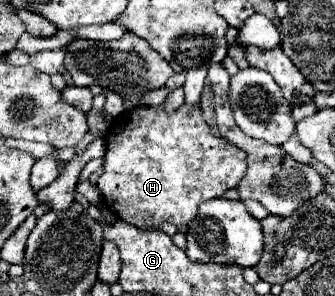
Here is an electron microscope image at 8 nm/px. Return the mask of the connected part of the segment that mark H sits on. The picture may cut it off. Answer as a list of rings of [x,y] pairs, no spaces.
[[[182,104],[180,108],[168,112],[160,106],[138,106],[134,110],[122,112],[110,124],[106,136],[104,172],[98,178],[98,188],[102,192],[104,204],[124,222],[140,230],[160,230],[160,224],[170,222],[174,226],[184,226],[194,220],[198,206],[206,200],[222,196],[226,190],[236,188],[244,178],[246,156],[234,144],[224,142],[222,136],[214,136],[206,124],[200,106],[192,108]]]

